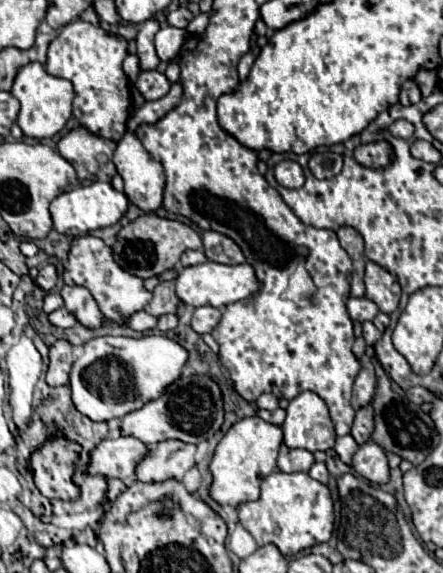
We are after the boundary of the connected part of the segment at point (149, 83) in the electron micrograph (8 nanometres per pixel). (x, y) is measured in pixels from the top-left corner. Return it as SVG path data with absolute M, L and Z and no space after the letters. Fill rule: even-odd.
M146 70L146 72L140 72L140 76L136 80L136 88L142 92L142 96L146 100L160 100L162 96L168 94L170 82L162 72Z

